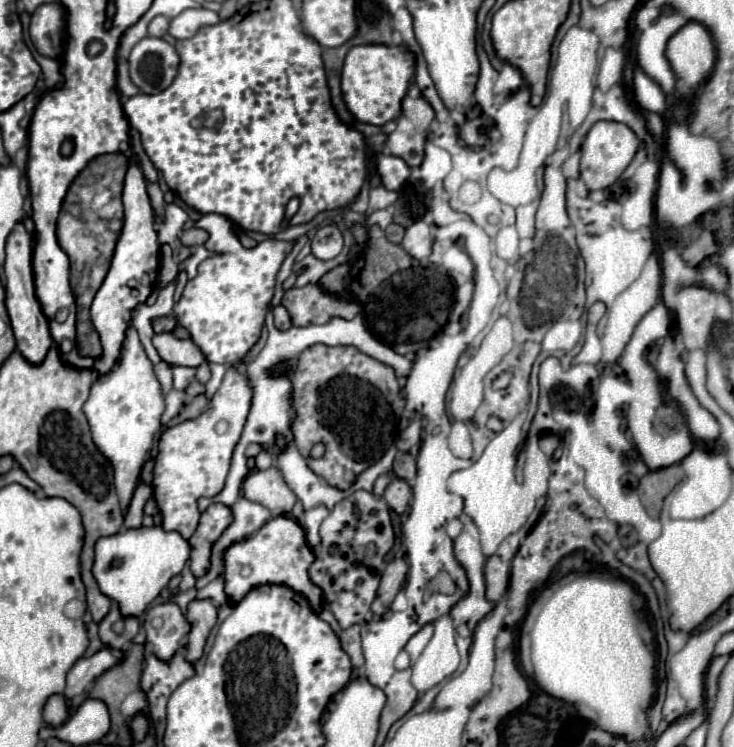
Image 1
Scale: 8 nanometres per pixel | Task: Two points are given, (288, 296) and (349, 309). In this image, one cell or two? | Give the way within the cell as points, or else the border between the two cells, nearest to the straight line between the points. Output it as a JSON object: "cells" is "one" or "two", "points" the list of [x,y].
{"cells":"one","points":[[318,311]]}

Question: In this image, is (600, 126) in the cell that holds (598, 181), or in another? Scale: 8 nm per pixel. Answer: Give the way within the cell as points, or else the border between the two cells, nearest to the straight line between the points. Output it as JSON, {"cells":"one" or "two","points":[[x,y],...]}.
{"cells":"one","points":[[596,150]]}

